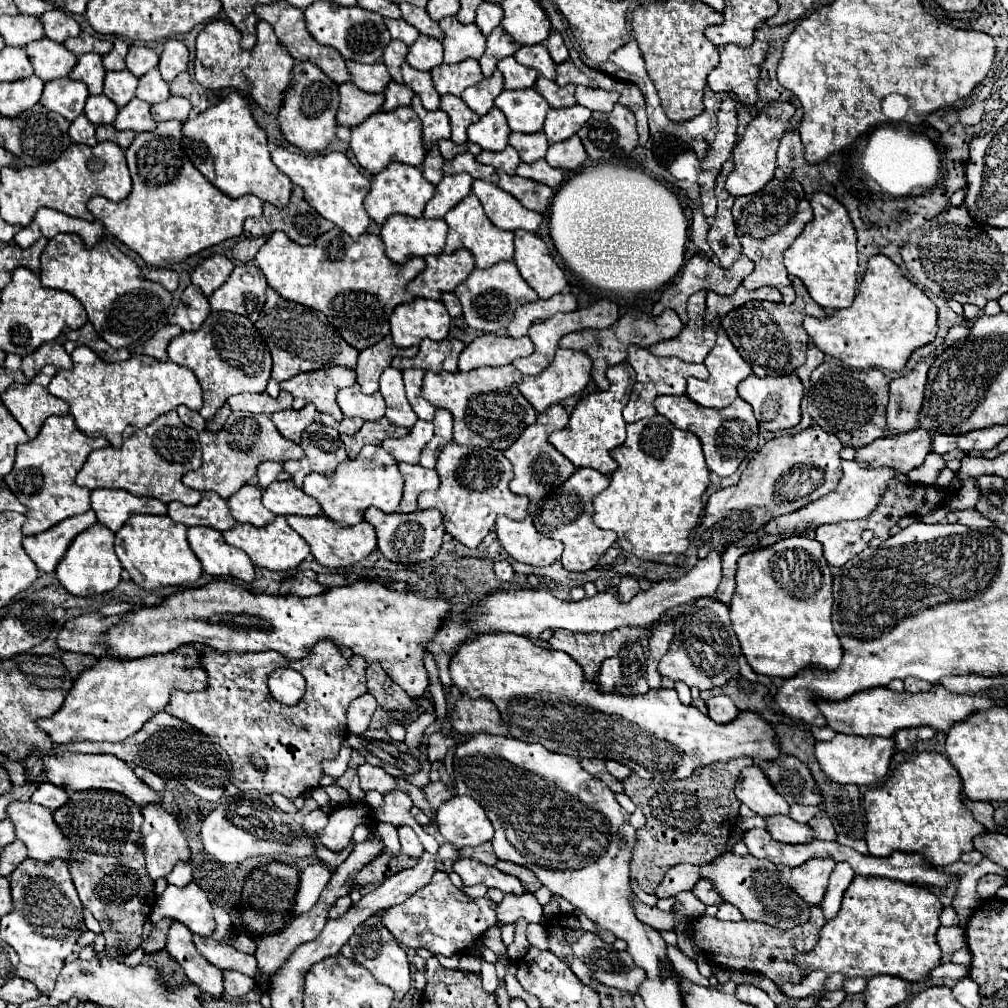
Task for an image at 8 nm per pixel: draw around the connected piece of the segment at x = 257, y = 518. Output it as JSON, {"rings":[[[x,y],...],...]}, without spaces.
{"rings":[[[245,484],[229,498],[229,510],[239,524],[247,522],[251,526],[267,526],[275,520],[275,514],[261,502],[261,490],[251,484]]]}

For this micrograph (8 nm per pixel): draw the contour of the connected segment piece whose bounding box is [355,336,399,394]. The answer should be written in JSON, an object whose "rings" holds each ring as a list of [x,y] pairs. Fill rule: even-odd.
{"rings":[[[385,336],[375,346],[361,350],[357,362],[357,382],[365,394],[375,394],[379,390],[379,376],[391,366],[391,360],[399,356],[399,348],[393,344],[391,336]]]}

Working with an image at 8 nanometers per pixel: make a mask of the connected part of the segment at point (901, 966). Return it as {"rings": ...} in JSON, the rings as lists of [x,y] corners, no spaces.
{"rings":[[[855,876],[845,890],[839,914],[821,928],[817,946],[807,954],[797,954],[801,970],[839,972],[845,978],[873,978],[889,974],[907,982],[923,982],[941,964],[941,950],[935,940],[941,902],[923,886],[905,884],[889,878]]]}

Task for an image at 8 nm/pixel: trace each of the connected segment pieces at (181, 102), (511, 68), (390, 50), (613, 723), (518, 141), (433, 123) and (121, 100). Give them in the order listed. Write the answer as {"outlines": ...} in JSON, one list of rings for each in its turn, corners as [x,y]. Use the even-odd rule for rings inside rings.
{"outlines":[[[[169,96],[165,102],[159,102],[151,106],[151,116],[155,122],[165,122],[165,120],[187,120],[191,110],[191,102],[187,98],[179,96]]],[[[513,56],[499,60],[497,68],[503,72],[507,90],[525,90],[525,88],[531,88],[537,80],[537,72],[533,68],[521,66]]],[[[391,40],[391,44],[385,48],[383,64],[387,66],[387,70],[395,82],[403,82],[401,64],[405,62],[405,56],[407,56],[407,46],[401,40]]],[[[493,632],[489,636],[477,636],[473,640],[467,640],[457,650],[449,670],[453,684],[461,690],[461,694],[471,698],[487,698],[497,706],[513,738],[529,744],[541,744],[555,754],[617,760],[647,780],[683,780],[691,776],[695,768],[713,764],[717,760],[727,762],[731,758],[749,756],[755,762],[761,762],[775,760],[779,756],[777,736],[773,728],[753,712],[741,712],[733,722],[717,724],[709,716],[701,714],[697,708],[683,706],[675,690],[659,688],[657,692],[649,690],[647,694],[633,696],[621,696],[621,692],[601,692],[599,684],[587,680],[581,666],[573,658],[569,658],[565,652],[541,648],[533,644],[527,636]]],[[[511,132],[509,144],[519,152],[523,162],[535,162],[539,158],[545,158],[547,148],[549,148],[547,136],[543,132],[535,132],[535,134]]],[[[413,96],[411,108],[415,110],[415,114],[419,116],[419,120],[423,124],[423,144],[425,144],[425,150],[429,150],[437,140],[451,136],[449,116],[443,110],[433,110],[433,112],[425,110],[421,106],[421,100],[417,100],[417,96]]],[[[129,70],[105,74],[103,94],[109,100],[113,100],[117,104],[117,108],[123,108],[135,96],[135,88],[137,88],[137,78]]]]}

